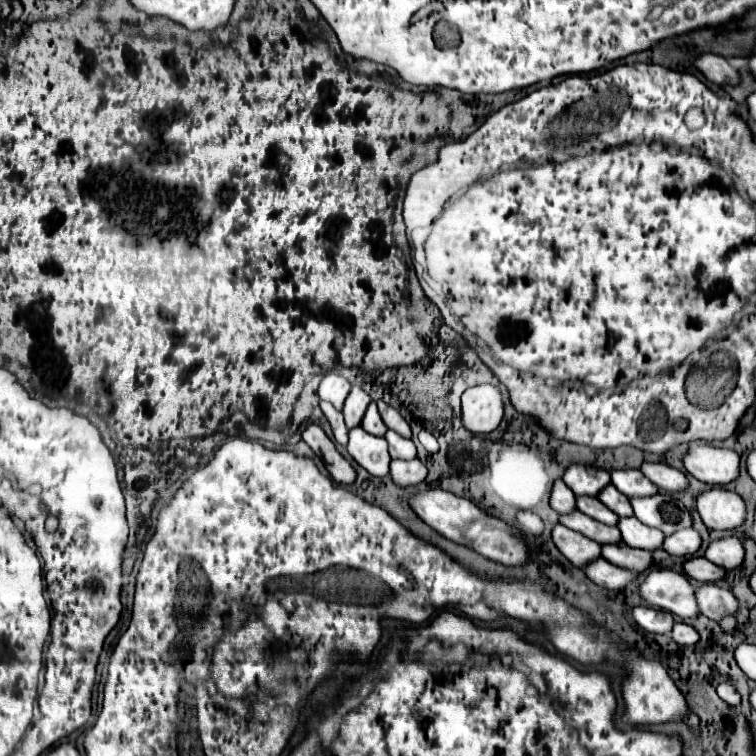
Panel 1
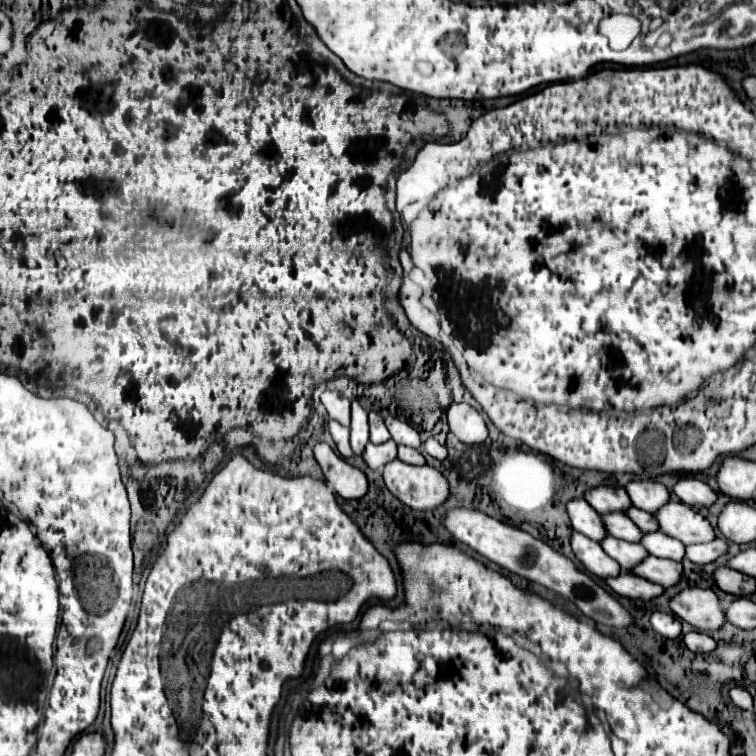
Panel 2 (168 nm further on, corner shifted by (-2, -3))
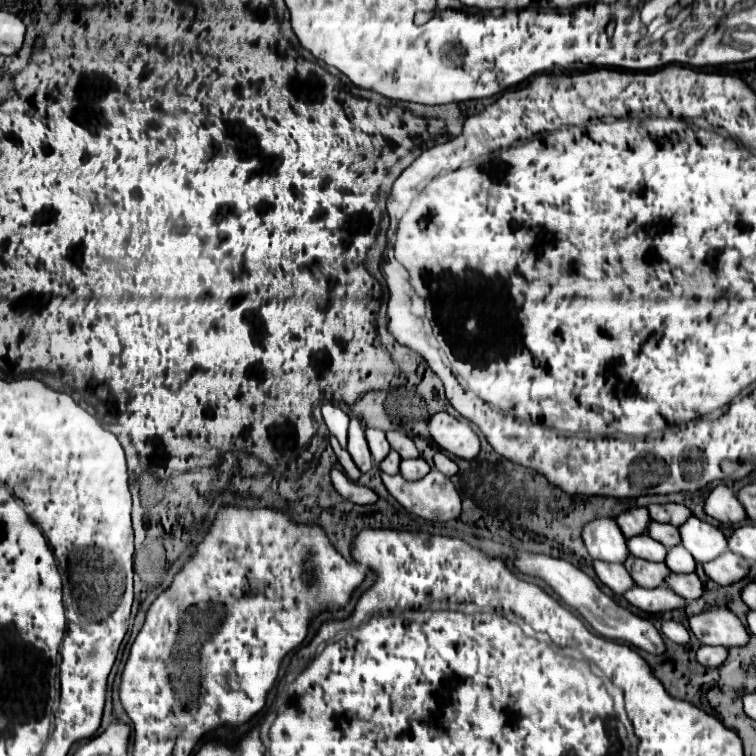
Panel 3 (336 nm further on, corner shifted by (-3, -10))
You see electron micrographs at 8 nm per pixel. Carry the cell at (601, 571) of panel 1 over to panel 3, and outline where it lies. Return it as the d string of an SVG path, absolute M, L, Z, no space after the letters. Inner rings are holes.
M634 586L632 590L628 590L626 600L640 608L642 612L650 612L650 614L658 614L658 612L666 612L666 610L676 610L676 608L684 608L688 604L688 600L676 596L676 592L672 592L670 588L662 586L662 588L640 588Z

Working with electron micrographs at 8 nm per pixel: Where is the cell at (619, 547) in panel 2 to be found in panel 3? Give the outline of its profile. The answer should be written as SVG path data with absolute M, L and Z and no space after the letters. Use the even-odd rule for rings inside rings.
M630 556L624 562L626 570L632 574L634 582L638 586L644 588L658 588L658 586L666 586L664 584L664 576L670 576L670 568L666 564L660 562L648 562L648 560L640 560L636 556Z

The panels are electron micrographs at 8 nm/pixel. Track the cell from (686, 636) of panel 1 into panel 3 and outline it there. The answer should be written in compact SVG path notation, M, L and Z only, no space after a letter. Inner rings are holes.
M700 646L696 652L696 658L702 666L716 668L728 658L728 648L724 648L724 646Z

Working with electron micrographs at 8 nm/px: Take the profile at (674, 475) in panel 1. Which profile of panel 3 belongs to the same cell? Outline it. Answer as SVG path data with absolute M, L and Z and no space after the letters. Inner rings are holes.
M718 484L706 498L706 514L722 524L738 524L748 518L736 492L732 492L726 484Z

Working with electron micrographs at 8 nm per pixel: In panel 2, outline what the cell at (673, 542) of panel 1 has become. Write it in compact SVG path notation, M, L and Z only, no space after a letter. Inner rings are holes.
M713 539L709 543L687 545L685 547L685 557L695 565L703 565L703 563L713 563L725 551L727 551L727 541L725 539Z

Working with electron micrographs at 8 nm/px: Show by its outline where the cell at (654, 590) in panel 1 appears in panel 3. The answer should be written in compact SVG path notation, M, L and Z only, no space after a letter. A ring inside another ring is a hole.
M704 610L702 614L690 616L690 628L694 632L694 636L708 646L726 646L726 648L734 648L734 646L744 646L750 640L748 630L744 628L744 624L740 622L740 618L730 612L730 610Z

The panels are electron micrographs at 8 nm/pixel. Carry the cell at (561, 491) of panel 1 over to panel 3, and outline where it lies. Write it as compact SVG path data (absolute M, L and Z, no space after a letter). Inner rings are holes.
M612 518L592 520L590 524L584 526L582 538L594 560L618 564L622 564L622 560L628 560L630 552L626 546L626 538Z

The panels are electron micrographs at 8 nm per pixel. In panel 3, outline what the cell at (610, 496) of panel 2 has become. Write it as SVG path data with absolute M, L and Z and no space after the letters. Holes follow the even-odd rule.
M632 508L630 512L622 512L616 518L616 522L622 528L624 536L626 538L632 538L632 536L644 534L648 530L648 524L652 522L652 518L648 516L648 510L646 508Z

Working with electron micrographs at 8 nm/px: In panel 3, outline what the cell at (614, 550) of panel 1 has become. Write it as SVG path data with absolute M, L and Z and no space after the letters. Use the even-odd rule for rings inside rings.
M672 574L666 578L666 584L676 592L680 594L682 598L686 600L698 600L700 596L704 596L706 588L702 586L700 578L696 574Z

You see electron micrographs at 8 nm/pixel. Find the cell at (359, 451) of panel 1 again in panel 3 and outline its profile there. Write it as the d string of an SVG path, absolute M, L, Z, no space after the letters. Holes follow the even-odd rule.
M390 450L390 454L380 462L380 470L384 472L384 474L390 474L390 476L394 476L394 474L398 474L398 464L400 464L400 456L394 452L394 450Z

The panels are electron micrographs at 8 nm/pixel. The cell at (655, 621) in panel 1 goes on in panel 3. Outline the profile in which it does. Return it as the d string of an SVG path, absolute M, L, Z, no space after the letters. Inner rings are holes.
M674 620L662 624L662 634L664 634L666 638L670 638L672 642L676 642L676 644L688 644L688 640L690 640L688 630L686 630L682 624L674 622Z

